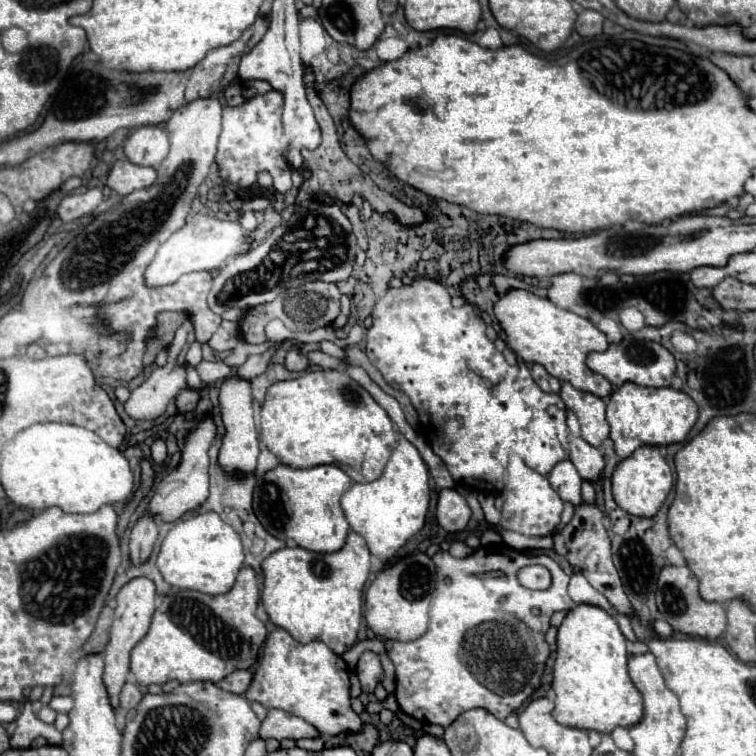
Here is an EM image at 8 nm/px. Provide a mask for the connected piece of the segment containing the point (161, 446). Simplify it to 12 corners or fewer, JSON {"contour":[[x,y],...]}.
{"contour":[[157,439],[151,447],[151,457],[157,465],[167,459],[165,441]]}

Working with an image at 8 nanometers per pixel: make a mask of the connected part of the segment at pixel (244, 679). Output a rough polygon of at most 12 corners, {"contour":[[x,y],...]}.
{"contour":[[233,671],[217,685],[229,693],[245,693],[249,671]]}

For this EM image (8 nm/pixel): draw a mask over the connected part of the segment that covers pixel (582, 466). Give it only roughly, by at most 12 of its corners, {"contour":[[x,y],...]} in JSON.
{"contour":[[569,437],[569,459],[579,475],[597,479],[605,465],[599,449]]}

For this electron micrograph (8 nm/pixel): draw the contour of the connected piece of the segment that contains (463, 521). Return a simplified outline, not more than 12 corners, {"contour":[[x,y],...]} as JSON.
{"contour":[[441,489],[435,516],[445,531],[463,531],[471,519],[455,489]]}

